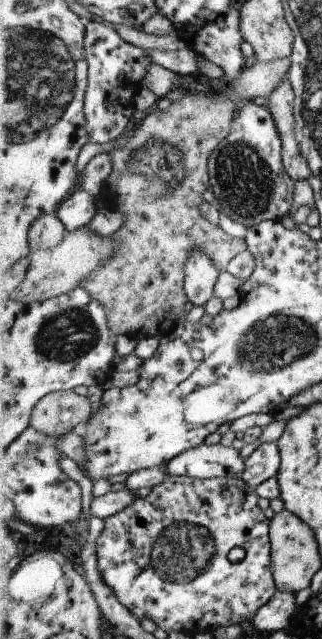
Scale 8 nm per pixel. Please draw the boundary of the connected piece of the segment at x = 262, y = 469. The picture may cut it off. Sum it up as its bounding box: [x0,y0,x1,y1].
[242,442,282,488]

